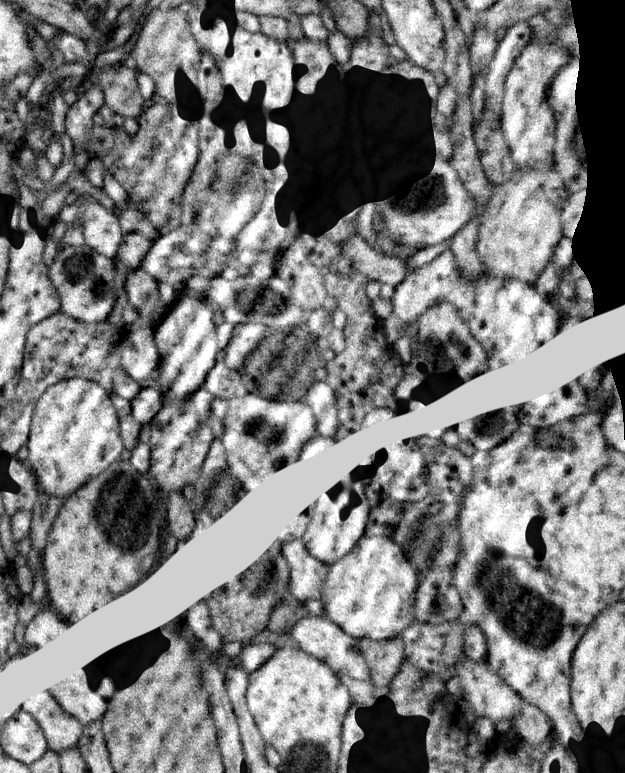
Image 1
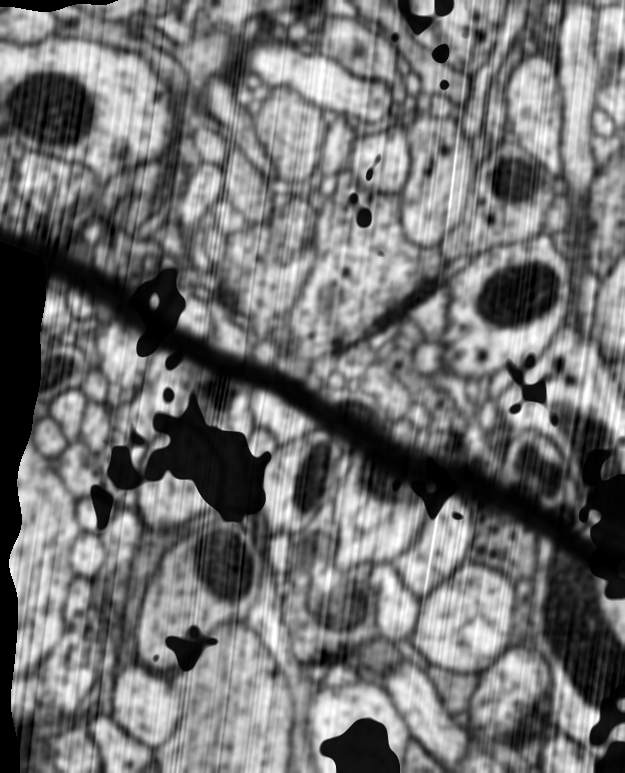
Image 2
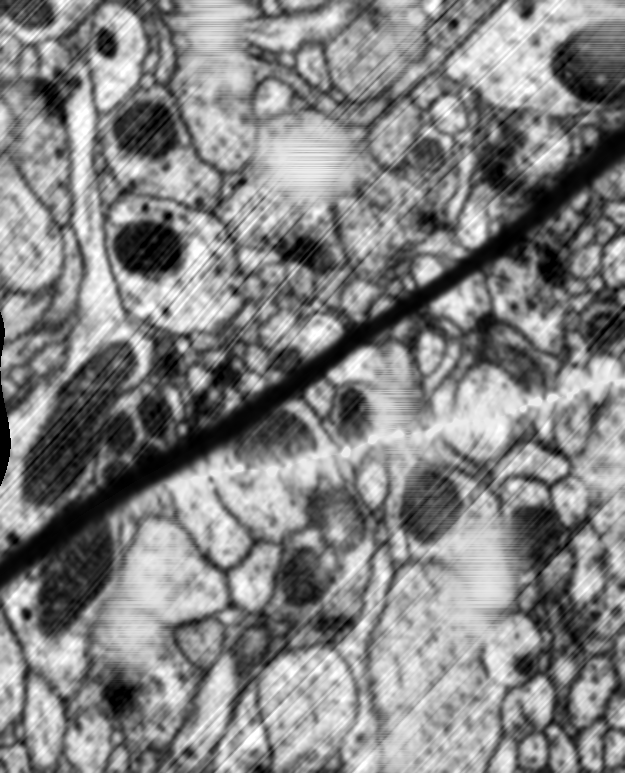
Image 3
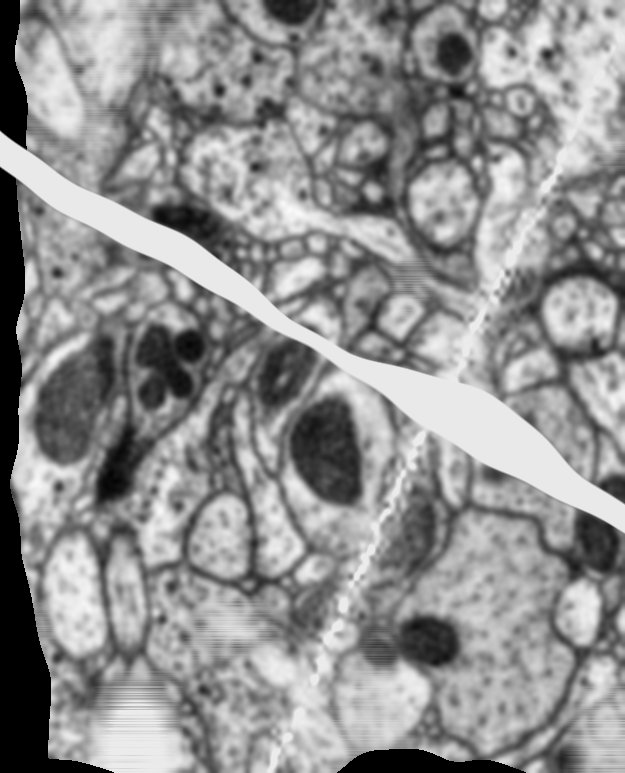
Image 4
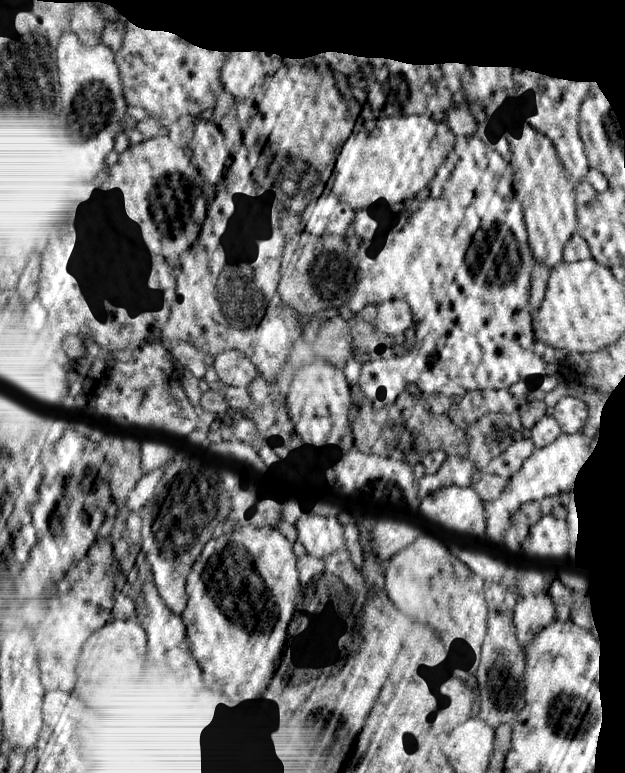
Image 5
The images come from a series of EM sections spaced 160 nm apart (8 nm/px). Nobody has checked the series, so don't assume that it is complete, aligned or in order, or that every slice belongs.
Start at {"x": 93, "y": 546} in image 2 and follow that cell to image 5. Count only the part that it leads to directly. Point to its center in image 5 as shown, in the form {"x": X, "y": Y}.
{"x": 531, "y": 614}

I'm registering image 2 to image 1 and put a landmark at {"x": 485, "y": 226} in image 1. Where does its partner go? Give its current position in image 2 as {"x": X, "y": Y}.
{"x": 594, "y": 330}

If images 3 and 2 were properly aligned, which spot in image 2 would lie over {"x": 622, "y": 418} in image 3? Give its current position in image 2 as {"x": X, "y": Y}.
{"x": 29, "y": 476}

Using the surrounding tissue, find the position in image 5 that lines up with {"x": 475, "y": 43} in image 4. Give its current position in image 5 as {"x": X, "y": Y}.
{"x": 356, "y": 258}

